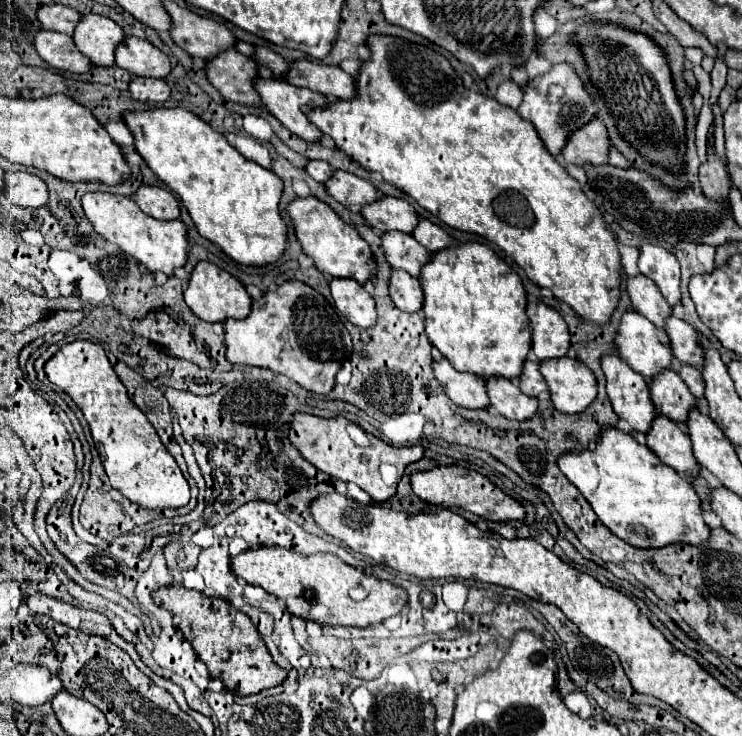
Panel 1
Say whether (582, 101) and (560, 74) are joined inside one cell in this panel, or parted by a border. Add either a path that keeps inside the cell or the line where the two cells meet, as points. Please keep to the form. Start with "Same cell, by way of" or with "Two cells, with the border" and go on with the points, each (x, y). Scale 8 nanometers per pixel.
Same cell, by way of (572, 84)

